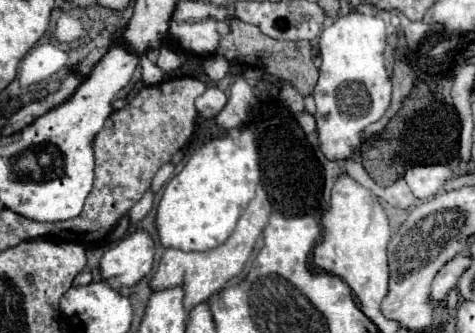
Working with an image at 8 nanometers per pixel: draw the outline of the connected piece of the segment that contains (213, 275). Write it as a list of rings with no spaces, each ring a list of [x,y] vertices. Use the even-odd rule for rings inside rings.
[[[260,184],[258,190],[256,190],[254,200],[250,202],[250,206],[240,216],[234,234],[222,246],[206,250],[206,252],[182,252],[178,248],[168,248],[162,254],[158,270],[156,270],[156,274],[154,274],[152,282],[150,282],[152,290],[164,290],[164,288],[174,288],[174,286],[184,286],[184,290],[186,290],[184,308],[186,310],[190,310],[190,306],[196,306],[198,302],[204,302],[214,292],[222,290],[224,284],[230,278],[234,278],[234,276],[238,276],[242,272],[244,264],[248,262],[248,258],[250,258],[250,254],[254,250],[254,244],[256,244],[258,236],[262,234],[262,230],[264,230],[264,226],[268,222],[270,212],[272,212],[270,200],[266,198],[266,190]]]

